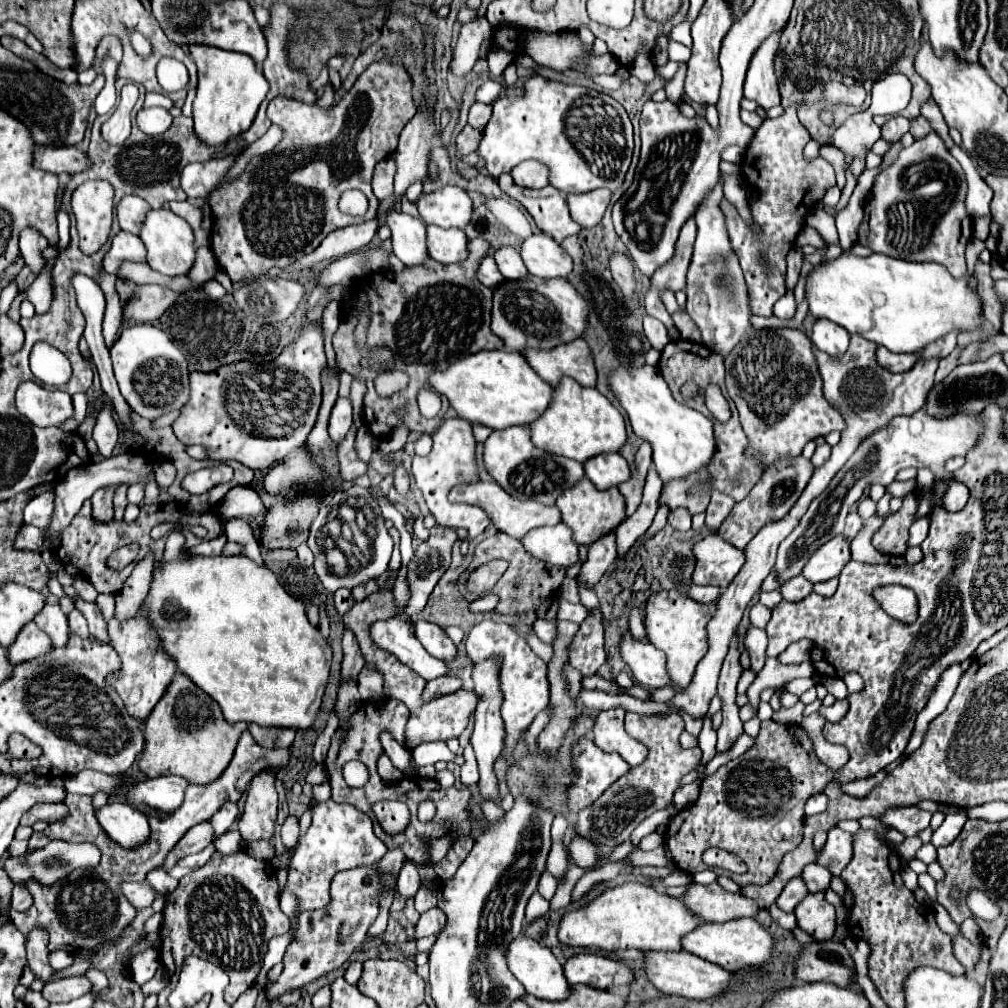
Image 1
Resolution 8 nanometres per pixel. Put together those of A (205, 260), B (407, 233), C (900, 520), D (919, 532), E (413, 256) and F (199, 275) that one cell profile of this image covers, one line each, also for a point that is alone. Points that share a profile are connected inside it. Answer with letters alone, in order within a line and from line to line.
A F
B E
C
D

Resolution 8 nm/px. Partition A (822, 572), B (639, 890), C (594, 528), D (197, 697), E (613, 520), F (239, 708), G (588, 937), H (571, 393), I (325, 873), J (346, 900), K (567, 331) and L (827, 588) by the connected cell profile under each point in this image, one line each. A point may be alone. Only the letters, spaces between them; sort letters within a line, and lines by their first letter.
A
B G
C E
D
F
H
I
J
K
L

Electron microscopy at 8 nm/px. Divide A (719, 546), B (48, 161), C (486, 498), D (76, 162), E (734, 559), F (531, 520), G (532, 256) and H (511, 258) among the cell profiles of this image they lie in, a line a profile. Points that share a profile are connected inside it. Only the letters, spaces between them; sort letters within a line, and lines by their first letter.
A E
B D
C F
G
H

